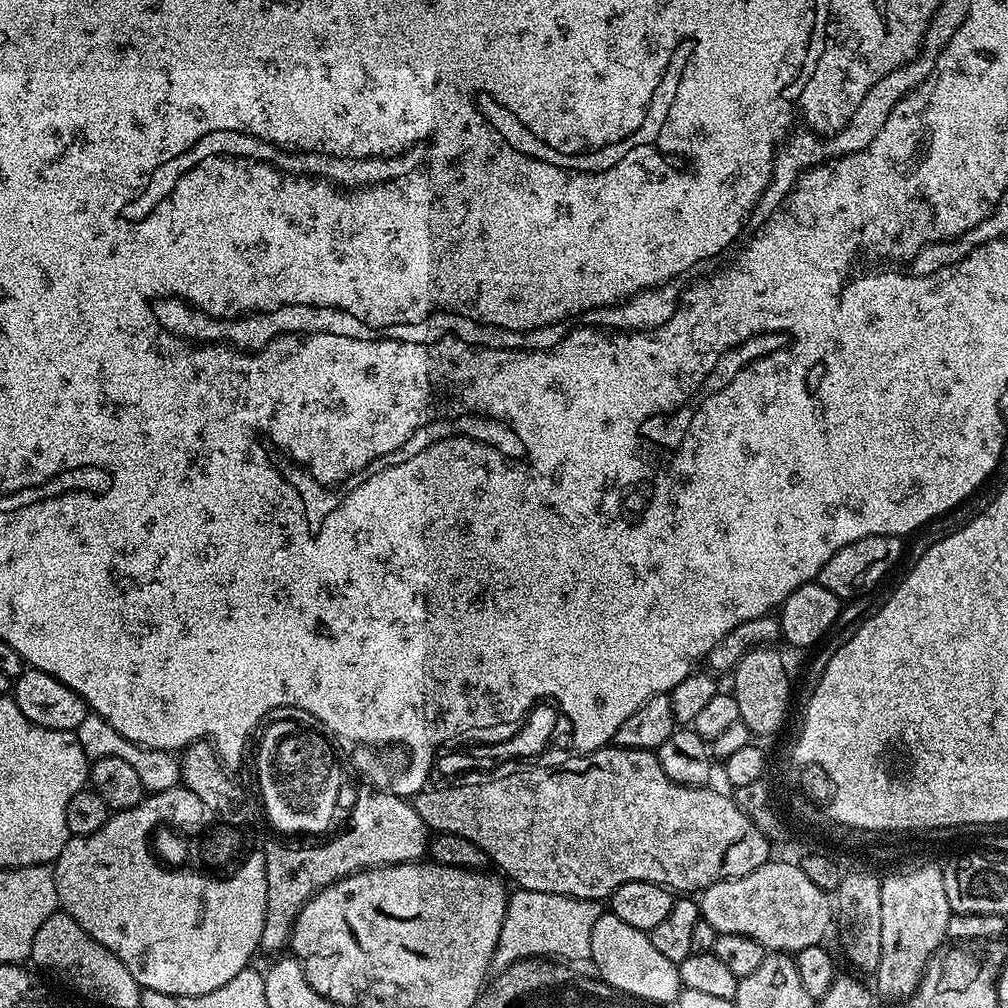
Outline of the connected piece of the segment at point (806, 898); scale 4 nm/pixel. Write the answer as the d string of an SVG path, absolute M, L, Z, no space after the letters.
M775 860L758 866L758 870L750 874L735 876L732 880L719 880L703 889L698 896L700 915L718 934L742 935L755 939L765 950L795 954L798 950L819 944L825 939L823 936L828 932L828 923L832 924L834 920L834 908L829 893L810 882L799 863L783 864L782 861Z

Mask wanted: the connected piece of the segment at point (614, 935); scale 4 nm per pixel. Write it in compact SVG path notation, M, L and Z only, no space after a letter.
M604 912L595 923L591 935L591 963L595 964L599 979L627 996L633 996L639 1001L656 1002L658 1004L672 1005L679 999L682 991L679 967L670 962L664 954L654 947L651 935L629 926L617 915Z

